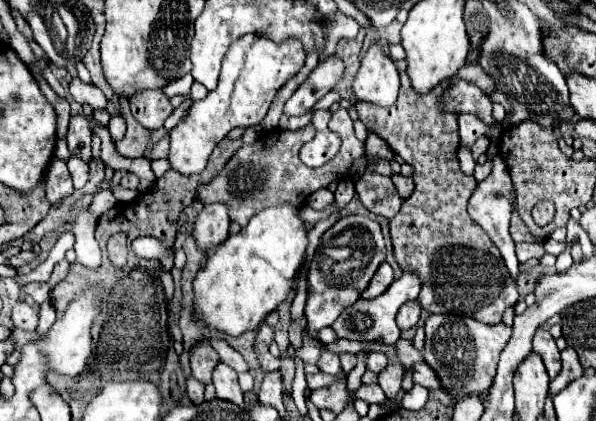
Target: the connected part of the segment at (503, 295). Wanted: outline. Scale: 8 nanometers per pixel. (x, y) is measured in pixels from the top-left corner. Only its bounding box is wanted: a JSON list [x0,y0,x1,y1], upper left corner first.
[356,59,518,325]

